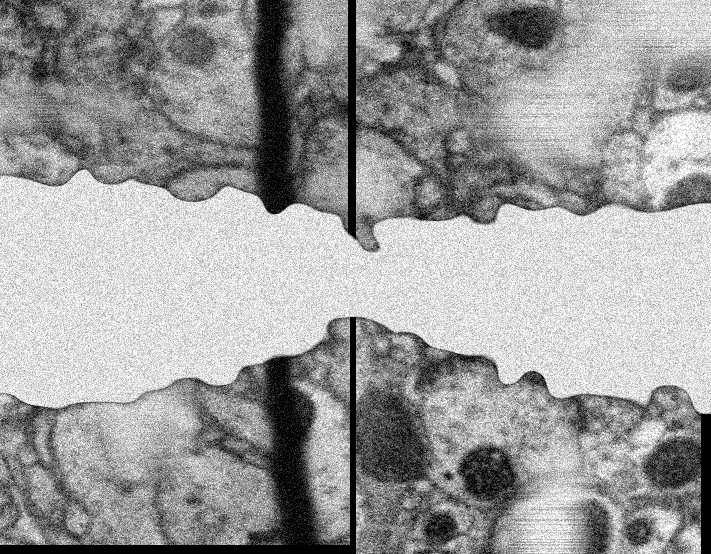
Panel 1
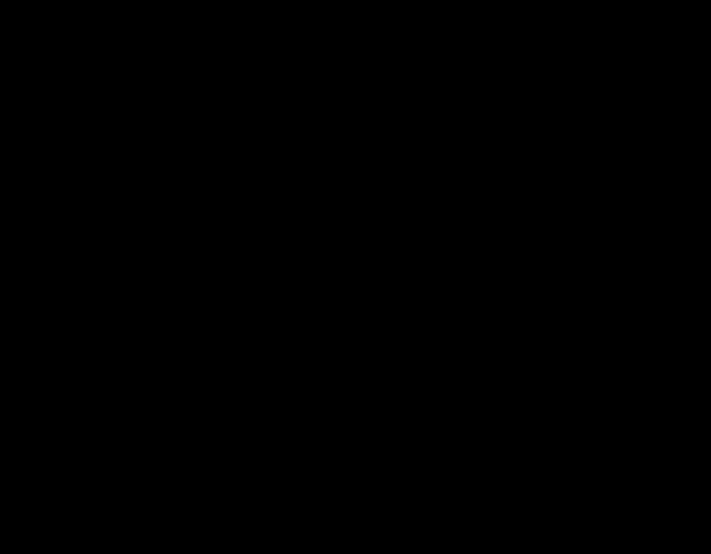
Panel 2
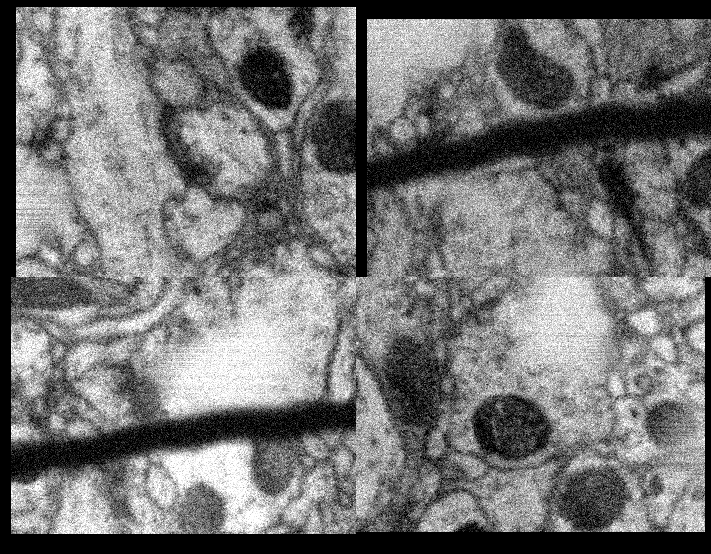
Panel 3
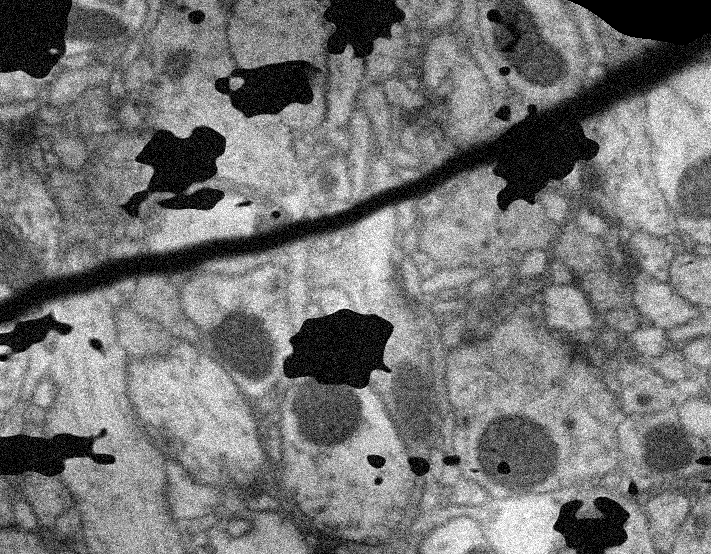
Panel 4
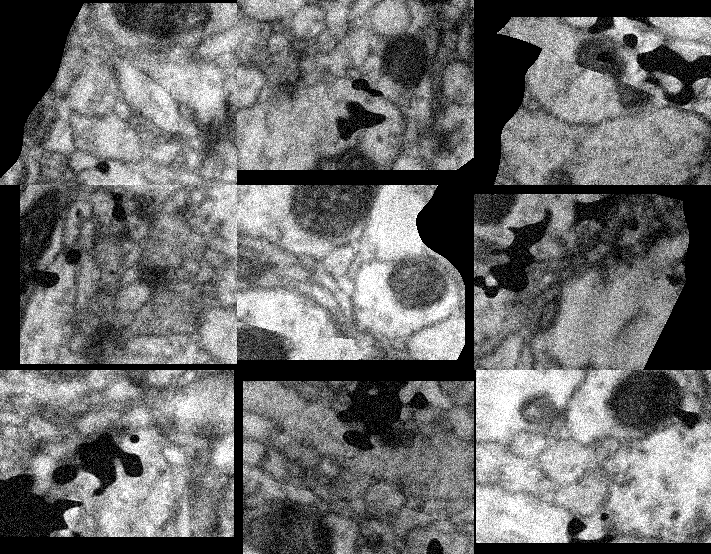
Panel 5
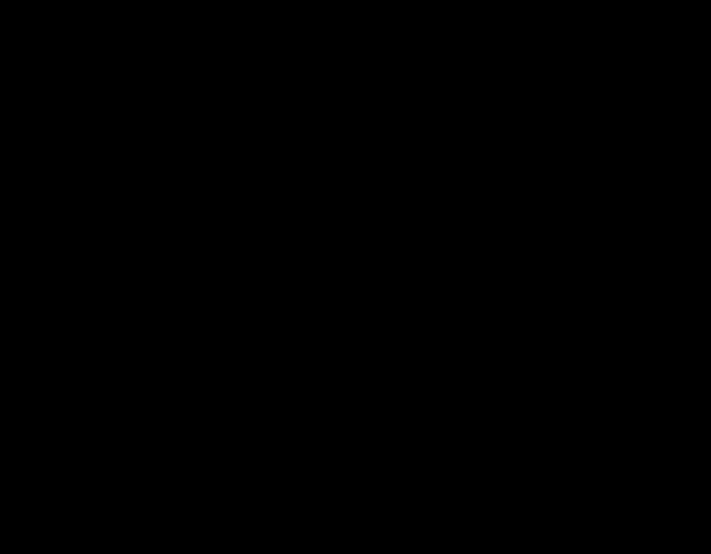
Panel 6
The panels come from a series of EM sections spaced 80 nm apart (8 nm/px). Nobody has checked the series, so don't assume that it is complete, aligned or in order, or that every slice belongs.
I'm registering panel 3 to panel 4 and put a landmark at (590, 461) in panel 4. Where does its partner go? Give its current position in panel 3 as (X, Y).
(586, 438)

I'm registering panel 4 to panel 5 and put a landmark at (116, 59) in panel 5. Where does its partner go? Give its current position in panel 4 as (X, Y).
(460, 6)

